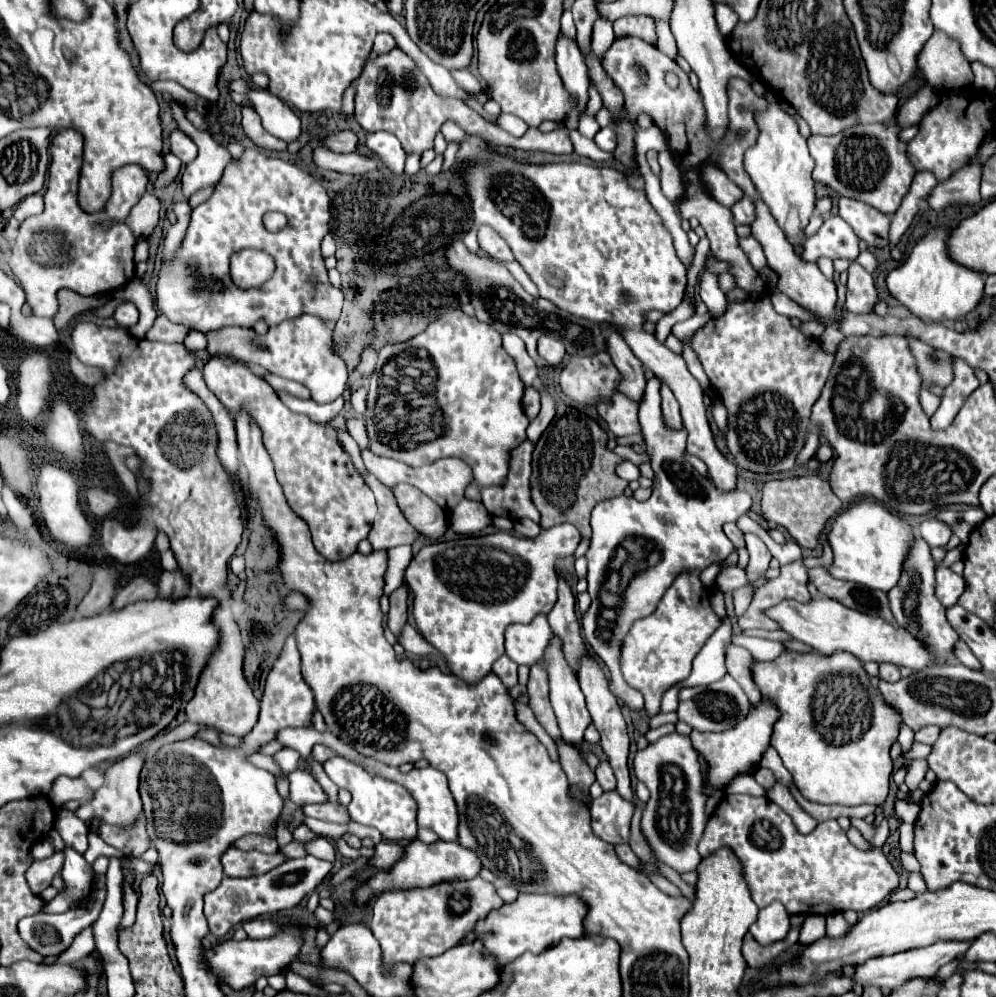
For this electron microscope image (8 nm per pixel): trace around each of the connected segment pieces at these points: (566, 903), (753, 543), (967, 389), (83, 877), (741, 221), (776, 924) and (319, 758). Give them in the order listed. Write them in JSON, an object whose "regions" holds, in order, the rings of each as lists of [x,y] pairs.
{"regions":[[[[520,893],[510,905],[502,905],[492,911],[484,921],[474,927],[474,937],[484,943],[484,949],[500,959],[500,963],[512,963],[522,953],[542,953],[556,945],[564,937],[582,937],[588,905],[578,895],[542,895]]],[[[754,533],[746,535],[746,549],[750,551],[748,577],[754,581],[754,579],[758,579],[768,569],[768,563],[772,559],[772,555],[770,555],[768,547],[764,545],[764,541],[758,535],[754,535]]],[[[952,359],[952,369],[954,369],[954,379],[946,387],[946,391],[942,395],[942,403],[930,419],[934,429],[946,429],[954,421],[954,415],[960,411],[960,407],[964,405],[968,395],[974,389],[978,389],[978,385],[980,385],[974,375],[974,369],[966,361]]],[[[64,847],[62,877],[66,883],[66,891],[50,899],[48,907],[44,907],[44,913],[64,913],[66,909],[70,909],[70,905],[90,889],[94,871],[78,851],[74,851],[72,847]]],[[[742,197],[734,207],[732,207],[732,215],[734,215],[734,223],[736,225],[750,225],[754,221],[754,201],[750,197]]],[[[770,903],[768,907],[760,909],[758,921],[750,927],[752,937],[764,947],[786,939],[788,931],[790,931],[790,915],[786,913],[782,903]]],[[[314,745],[314,749],[312,749],[312,759],[316,761],[316,763],[326,763],[328,759],[332,759],[332,757],[336,757],[338,753],[336,751],[332,751],[332,749],[328,749],[326,745]]]]}

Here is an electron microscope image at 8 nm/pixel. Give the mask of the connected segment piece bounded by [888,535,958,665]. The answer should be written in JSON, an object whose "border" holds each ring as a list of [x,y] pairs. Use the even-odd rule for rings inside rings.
{"border":[[[916,535],[910,543],[910,553],[908,553],[908,559],[904,561],[900,583],[896,583],[896,587],[888,593],[888,599],[890,599],[890,609],[896,623],[908,629],[912,635],[916,635],[922,643],[926,643],[930,651],[936,653],[938,663],[944,665],[946,661],[952,659],[952,649],[954,649],[954,643],[958,641],[958,633],[950,627],[946,619],[946,609],[940,605],[940,601],[934,595],[934,585],[936,585],[934,571],[936,571],[936,563],[930,555],[930,547],[928,543],[924,543],[922,537]]]}

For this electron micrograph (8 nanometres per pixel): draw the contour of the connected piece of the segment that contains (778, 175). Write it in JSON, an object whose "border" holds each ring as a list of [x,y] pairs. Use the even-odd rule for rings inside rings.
{"border":[[[768,101],[762,113],[754,113],[758,125],[758,139],[754,147],[744,153],[744,169],[750,175],[756,191],[760,191],[760,199],[768,205],[770,213],[778,221],[786,239],[792,245],[804,241],[804,227],[814,211],[816,193],[812,181],[814,159],[808,153],[806,139],[798,131],[798,123],[780,107],[776,101]]]}

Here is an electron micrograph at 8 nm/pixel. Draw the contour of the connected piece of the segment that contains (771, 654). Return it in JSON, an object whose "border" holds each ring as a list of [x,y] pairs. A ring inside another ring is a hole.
{"border":[[[732,637],[732,643],[746,647],[752,653],[752,657],[758,661],[772,661],[780,653],[786,651],[786,647],[782,643],[770,641],[770,639],[760,639],[760,637]]]}

